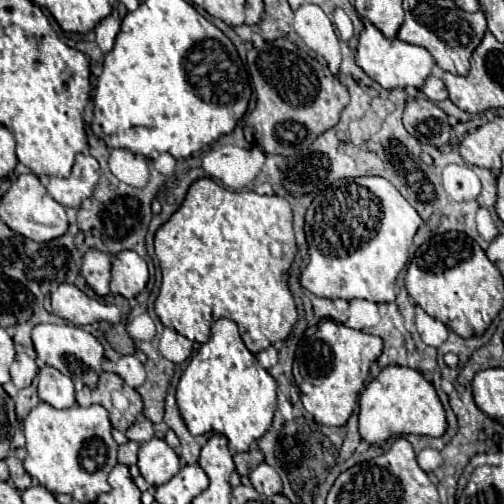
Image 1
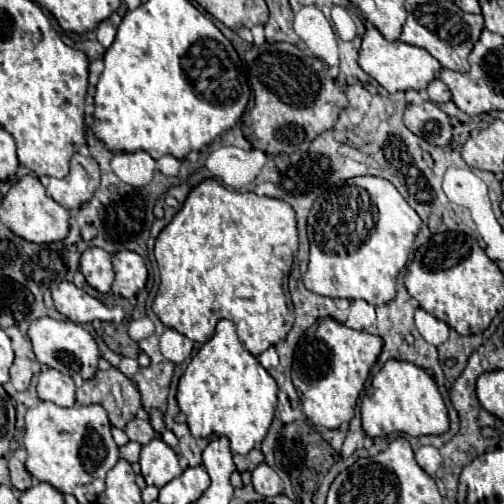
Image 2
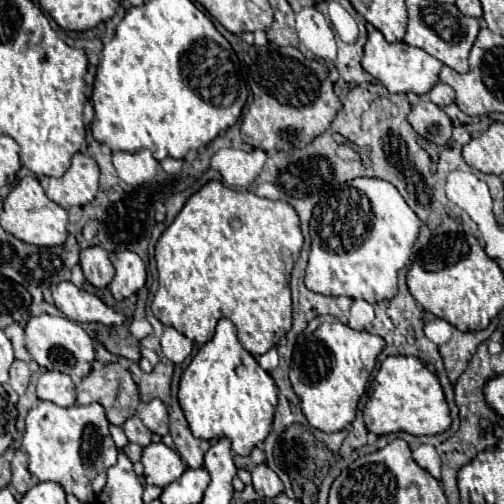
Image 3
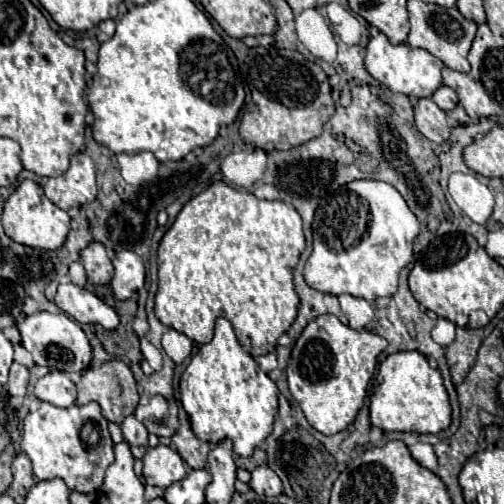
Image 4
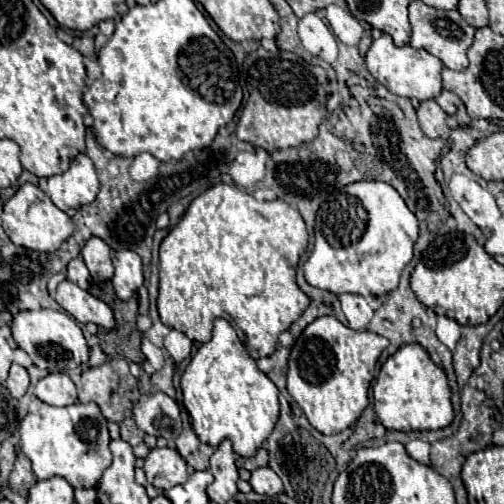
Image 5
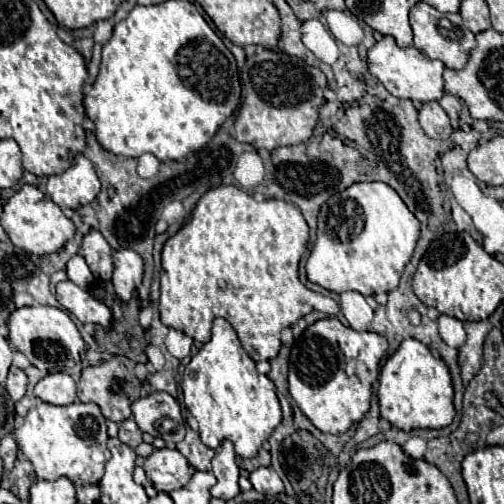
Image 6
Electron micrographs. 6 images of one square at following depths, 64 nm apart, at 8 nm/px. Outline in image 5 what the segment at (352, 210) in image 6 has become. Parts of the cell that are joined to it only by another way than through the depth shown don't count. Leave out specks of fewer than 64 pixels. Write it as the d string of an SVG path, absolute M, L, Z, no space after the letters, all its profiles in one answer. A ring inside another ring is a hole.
M354 182L340 192L334 192L318 210L316 216L316 242L310 258L304 264L306 282L328 290L332 294L360 294L368 296L384 296L398 288L400 272L413 258L413 248L418 238L418 220L408 210L400 194L384 182Z

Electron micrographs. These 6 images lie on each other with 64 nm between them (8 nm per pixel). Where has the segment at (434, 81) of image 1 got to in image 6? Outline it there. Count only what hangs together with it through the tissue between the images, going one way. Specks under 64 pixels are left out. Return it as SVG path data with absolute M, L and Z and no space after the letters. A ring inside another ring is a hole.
M444 94L440 98L440 106L446 110L446 114L450 116L452 122L458 122L458 116L460 116L460 98L456 98L452 94Z

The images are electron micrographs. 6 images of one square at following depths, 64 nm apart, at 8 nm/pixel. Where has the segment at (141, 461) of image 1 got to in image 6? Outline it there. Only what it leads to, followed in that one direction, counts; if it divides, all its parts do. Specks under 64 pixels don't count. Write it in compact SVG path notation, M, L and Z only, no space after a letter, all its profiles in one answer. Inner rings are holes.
M176 448L154 450L144 462L146 478L154 484L158 492L172 492L188 484L190 468L186 458Z

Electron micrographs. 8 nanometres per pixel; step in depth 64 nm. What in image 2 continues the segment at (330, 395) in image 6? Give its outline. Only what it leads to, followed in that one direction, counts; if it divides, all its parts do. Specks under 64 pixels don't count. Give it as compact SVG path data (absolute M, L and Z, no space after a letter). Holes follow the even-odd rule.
M322 318L312 324L300 338L294 352L292 382L300 392L302 410L312 424L324 428L346 428L354 418L354 408L364 390L370 368L382 352L380 336L352 330L332 318Z

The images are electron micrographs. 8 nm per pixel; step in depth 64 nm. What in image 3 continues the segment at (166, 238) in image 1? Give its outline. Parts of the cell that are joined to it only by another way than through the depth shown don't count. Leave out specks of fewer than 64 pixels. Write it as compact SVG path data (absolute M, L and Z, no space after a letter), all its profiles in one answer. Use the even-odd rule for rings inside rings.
M218 180L208 182L204 188L200 188L194 196L188 198L188 202L184 204L184 208L180 210L180 214L176 216L176 220L164 230L164 234L160 236L158 244L155 248L155 259L158 262L158 292L154 296L152 302L152 314L164 324L164 326L172 326L176 328L180 334L188 336L192 342L196 344L206 344L212 336L214 336L214 326L220 318L228 318L234 322L236 332L238 332L238 340L240 344L252 354L252 356L260 356L264 352L268 352L270 348L274 348L278 344L280 338L286 336L286 332L292 328L292 296L290 296L290 272L294 268L294 262L300 254L300 248L304 244L302 232L300 232L300 220L296 216L296 210L290 204L284 204L280 200L268 200L268 198L258 198L252 192L238 192L232 190L228 186L224 186Z

